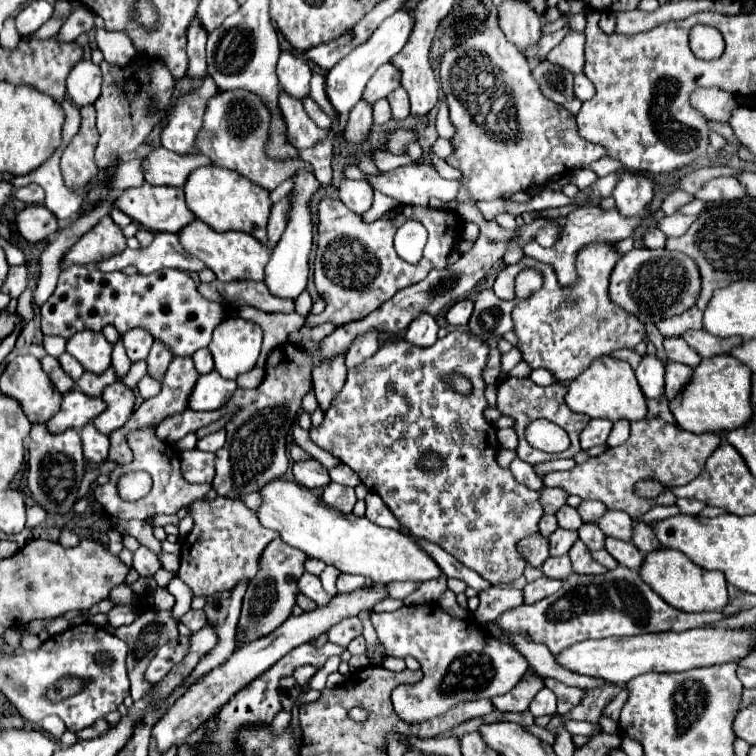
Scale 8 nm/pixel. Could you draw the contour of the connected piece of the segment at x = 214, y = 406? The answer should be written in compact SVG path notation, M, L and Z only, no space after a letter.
M216 370L204 374L198 378L190 400L188 400L188 408L192 410L218 410L220 406L224 406L224 402L228 402L228 398L234 394L236 390L236 382L234 380L224 380Z

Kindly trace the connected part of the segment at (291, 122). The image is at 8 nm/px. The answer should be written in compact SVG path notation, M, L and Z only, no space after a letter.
M280 92L280 110L284 114L286 126L288 126L288 140L292 146L296 146L298 150L304 148L314 148L318 142L322 142L328 132L318 128L306 114L306 110L302 108L302 102L296 98L290 98L288 94Z

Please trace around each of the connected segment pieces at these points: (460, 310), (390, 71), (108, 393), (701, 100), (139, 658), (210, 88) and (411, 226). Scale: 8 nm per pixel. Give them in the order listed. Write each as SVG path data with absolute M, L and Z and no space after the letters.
M464 298L464 300L458 300L446 314L446 320L448 324L452 326L466 326L468 324L468 318L472 314L472 308L474 308L474 302L470 298Z
M382 64L376 74L368 80L368 86L362 94L362 100L374 104L380 98L386 98L394 88L400 86L400 72L392 64Z
M114 382L104 388L102 400L106 402L106 410L100 414L100 418L96 418L94 426L102 434L110 434L110 432L118 430L134 412L136 394L124 382Z
M698 88L692 94L692 106L700 112L704 112L704 116L708 116L708 120L712 122L722 122L728 124L732 110L738 108L738 100L732 98L732 94L718 90L718 88Z
M148 610L148 612L140 614L130 626L120 626L120 628L114 630L114 634L118 638L122 638L130 648L128 658L126 658L126 670L128 670L128 678L130 678L130 684L132 684L130 696L132 696L134 702L144 698L144 694L148 694L148 690L152 690L154 684L144 682L148 662L154 658L158 646L164 646L172 638L172 632L178 634L178 622L170 616L170 612L156 612L156 610Z
M206 76L200 88L178 96L174 108L168 110L166 124L160 132L160 144L166 150L192 156L200 154L200 150L196 150L196 134L202 126L204 106L208 106L208 98L216 92L216 82L212 82L212 76Z
M406 222L398 228L394 236L394 248L400 258L406 262L416 262L422 256L422 250L426 246L426 230L420 222Z

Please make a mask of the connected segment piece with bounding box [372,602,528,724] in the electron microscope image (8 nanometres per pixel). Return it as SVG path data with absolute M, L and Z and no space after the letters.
M436 602L420 604L420 606L402 606L400 610L382 612L382 614L372 612L372 624L380 644L386 648L390 656L404 658L406 654L410 654L422 666L424 678L420 682L398 686L396 690L392 690L392 706L396 714L408 724L426 722L430 718L446 714L452 706L458 706L460 702L474 702L482 698L490 700L490 698L502 696L504 692L510 692L516 686L516 682L522 678L522 674L528 668L528 662L524 660L524 656L520 656L516 650L500 644L496 638L492 638L492 634L476 626L476 622L468 624L466 620L452 618Z

